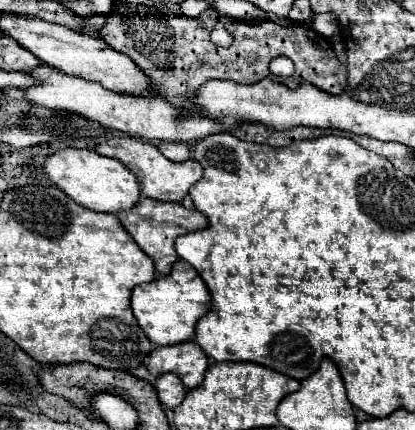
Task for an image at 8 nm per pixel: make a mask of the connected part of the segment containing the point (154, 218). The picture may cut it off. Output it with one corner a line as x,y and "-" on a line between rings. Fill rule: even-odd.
142,198
140,204
136,204
134,208
120,212
120,222
126,228
126,232
134,238
134,242
154,260
156,270
160,274
168,274
172,270
172,264
178,260
178,254
174,250
174,242
178,236
196,232
196,230
204,230
208,226
208,218
198,212
198,210
186,210
182,204
178,202
160,202
160,200
152,200
152,198

